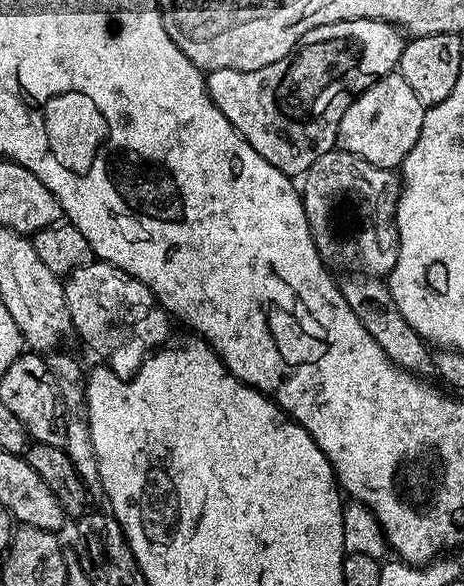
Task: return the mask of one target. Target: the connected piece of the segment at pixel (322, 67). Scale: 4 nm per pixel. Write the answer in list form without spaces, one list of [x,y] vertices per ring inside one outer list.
[[[361,18],[324,24],[320,28],[312,28],[312,32],[304,32],[301,42],[290,49],[288,56],[276,60],[276,64],[268,64],[252,72],[232,68],[209,71],[205,75],[206,91],[212,104],[228,116],[228,124],[235,126],[240,136],[244,136],[244,140],[248,140],[248,144],[268,160],[268,164],[280,168],[280,172],[285,174],[302,176],[308,167],[320,160],[320,156],[324,156],[324,152],[335,149],[340,120],[350,105],[377,78],[395,73],[403,45],[403,31],[388,22]]]

